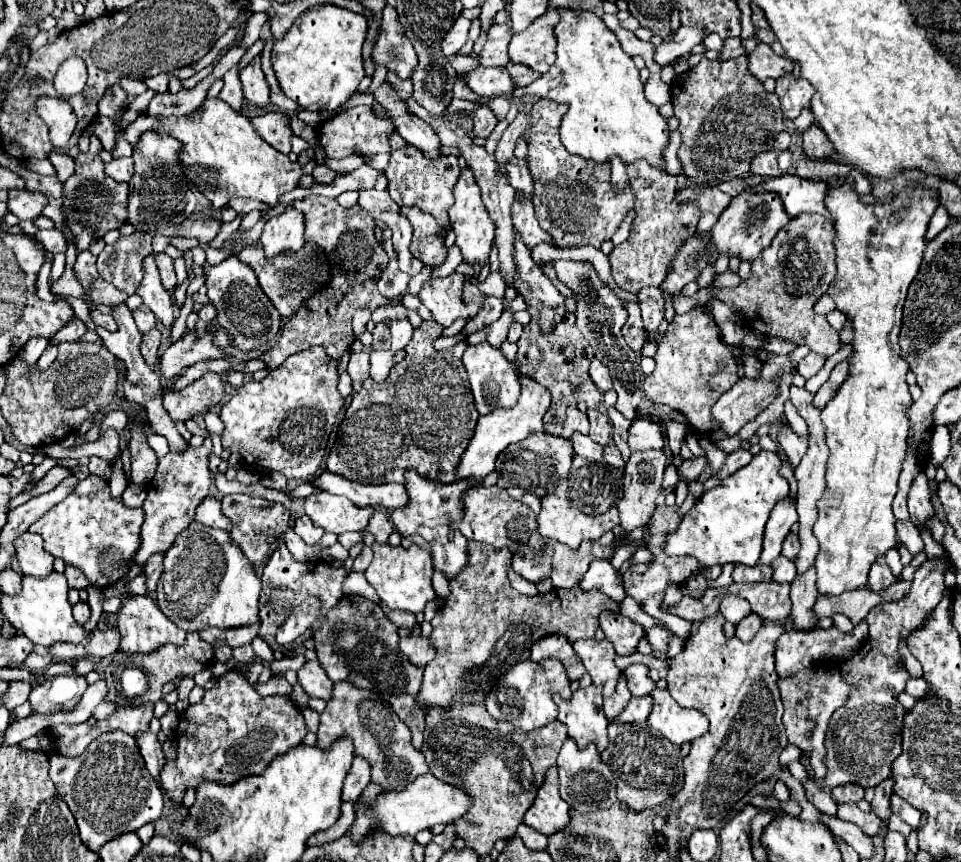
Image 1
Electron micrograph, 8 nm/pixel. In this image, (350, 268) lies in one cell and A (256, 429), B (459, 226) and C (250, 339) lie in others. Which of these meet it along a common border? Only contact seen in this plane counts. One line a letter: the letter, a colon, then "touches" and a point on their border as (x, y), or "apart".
A: touches (302, 351)
B: apart
C: touches (278, 333)

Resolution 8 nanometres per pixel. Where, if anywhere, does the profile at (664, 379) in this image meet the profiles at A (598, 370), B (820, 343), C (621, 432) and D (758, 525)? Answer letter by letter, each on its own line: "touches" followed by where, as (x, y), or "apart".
A: apart
B: touches (690, 309)
C: apart
D: apart

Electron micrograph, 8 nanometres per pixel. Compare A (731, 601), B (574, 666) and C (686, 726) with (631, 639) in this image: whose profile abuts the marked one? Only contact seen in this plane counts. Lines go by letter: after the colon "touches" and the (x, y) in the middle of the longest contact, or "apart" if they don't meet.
A: apart
B: apart
C: apart

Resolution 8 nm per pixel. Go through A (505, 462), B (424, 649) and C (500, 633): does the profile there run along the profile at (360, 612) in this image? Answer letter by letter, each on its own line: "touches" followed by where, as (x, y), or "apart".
A: apart
B: touches (407, 656)
C: touches (418, 691)

